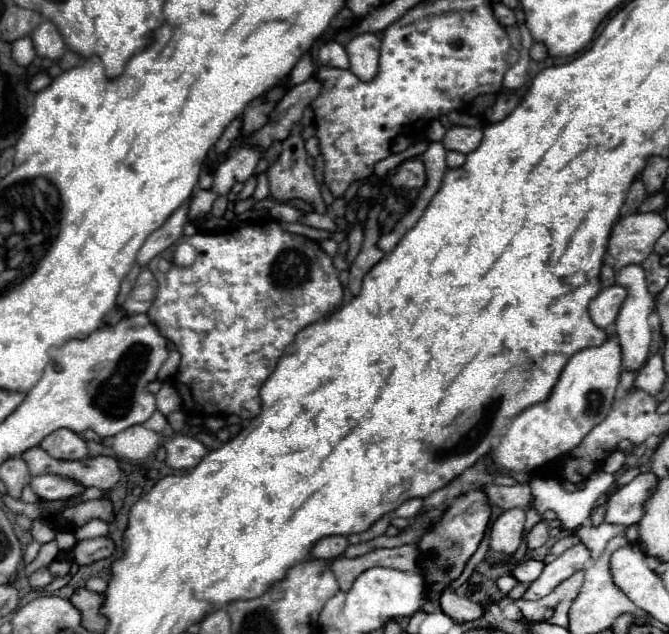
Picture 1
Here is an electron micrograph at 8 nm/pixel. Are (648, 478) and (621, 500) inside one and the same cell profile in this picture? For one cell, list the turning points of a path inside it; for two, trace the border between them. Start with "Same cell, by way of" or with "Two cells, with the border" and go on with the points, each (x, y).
Same cell, by way of (635, 491)

